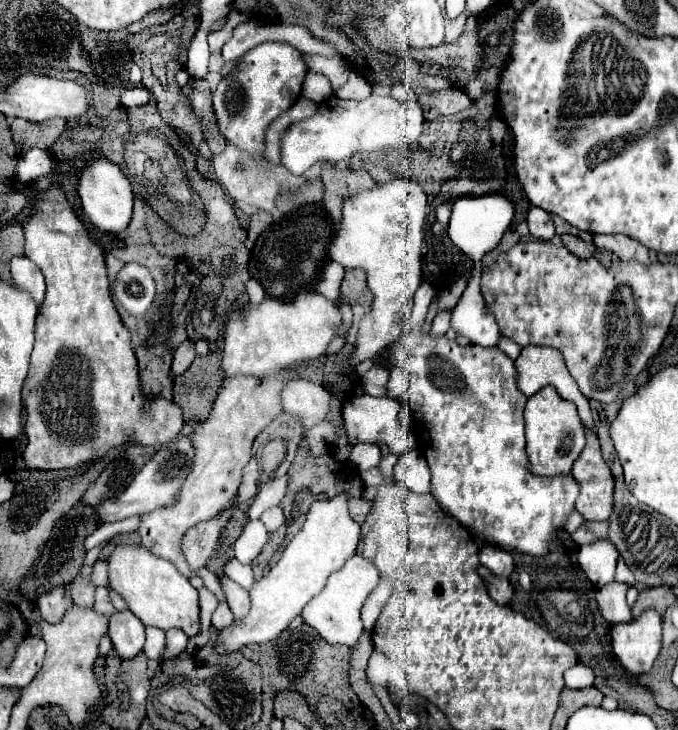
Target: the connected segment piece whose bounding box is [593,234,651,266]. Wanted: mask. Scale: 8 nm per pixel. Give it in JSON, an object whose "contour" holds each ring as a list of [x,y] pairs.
{"contour":[[[595,234],[593,240],[595,240],[595,246],[611,250],[613,254],[617,254],[625,262],[635,260],[635,262],[645,264],[645,266],[651,264],[649,250],[629,236],[623,236],[623,234]]]}

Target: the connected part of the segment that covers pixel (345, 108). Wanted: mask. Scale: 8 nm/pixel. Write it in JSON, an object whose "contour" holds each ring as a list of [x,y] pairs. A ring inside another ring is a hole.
{"contour":[[[371,94],[365,100],[341,100],[331,96],[321,104],[319,112],[295,126],[291,126],[281,140],[281,164],[293,172],[303,174],[309,166],[321,162],[343,162],[355,154],[369,154],[375,150],[417,146],[423,130],[423,110],[419,102],[399,104],[391,96]]]}

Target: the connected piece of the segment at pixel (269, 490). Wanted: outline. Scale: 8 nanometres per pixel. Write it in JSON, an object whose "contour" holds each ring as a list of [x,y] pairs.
{"contour":[[[281,476],[281,478],[275,478],[275,480],[269,480],[269,482],[263,482],[261,484],[261,490],[257,492],[251,508],[249,508],[249,518],[251,520],[259,520],[261,514],[271,508],[271,506],[277,506],[281,502],[281,498],[285,496],[285,486],[287,486],[287,478]]]}

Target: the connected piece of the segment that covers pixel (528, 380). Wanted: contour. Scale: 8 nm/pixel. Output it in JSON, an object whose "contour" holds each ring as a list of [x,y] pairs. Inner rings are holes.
{"contour":[[[525,346],[519,354],[517,362],[517,372],[519,372],[519,388],[523,392],[527,392],[527,396],[535,394],[537,390],[541,390],[543,386],[555,386],[555,390],[565,398],[577,404],[579,416],[585,424],[587,430],[593,430],[593,434],[597,434],[597,426],[591,418],[591,410],[589,410],[589,400],[585,400],[585,396],[581,396],[581,390],[577,388],[577,382],[569,376],[569,370],[565,368],[565,360],[561,356],[561,352],[557,352],[557,348],[549,348],[549,346]]]}

